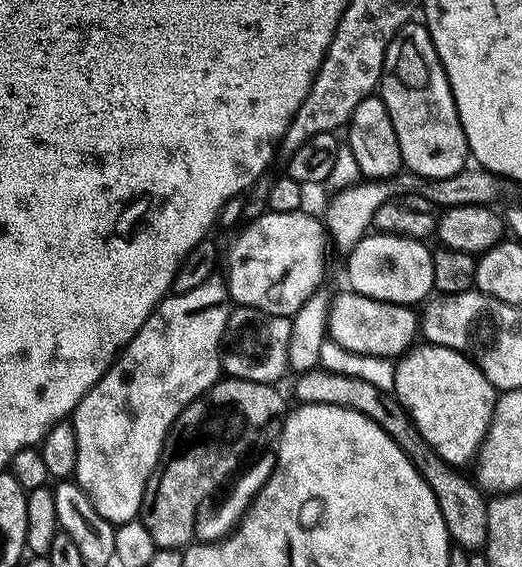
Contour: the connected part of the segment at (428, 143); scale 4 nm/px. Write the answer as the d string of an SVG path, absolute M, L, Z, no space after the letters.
M409 23L402 26L394 35L385 53L378 96L382 99L382 103L386 103L386 111L390 111L394 132L398 134L398 147L402 151L403 168L407 172L416 173L427 179L438 179L448 178L466 168L470 161L468 140L456 110L454 95L444 70L444 64L442 59L438 59L438 51L434 47L427 25Z

